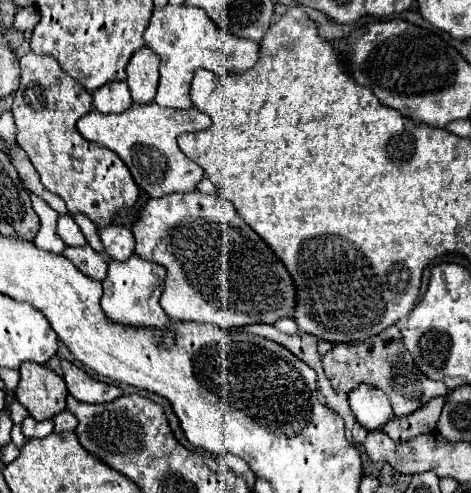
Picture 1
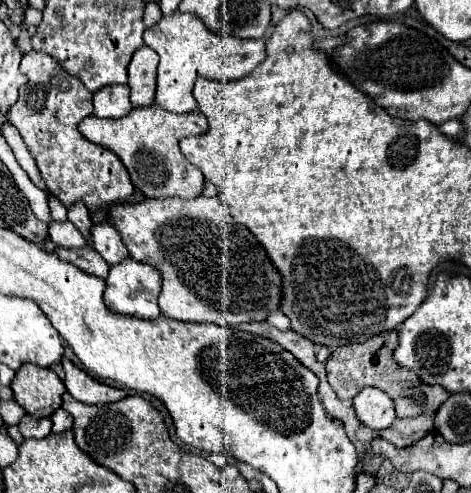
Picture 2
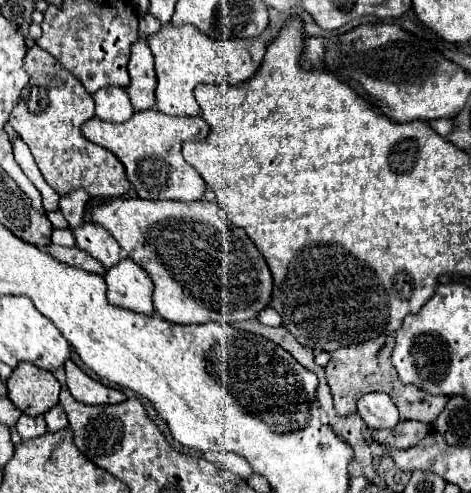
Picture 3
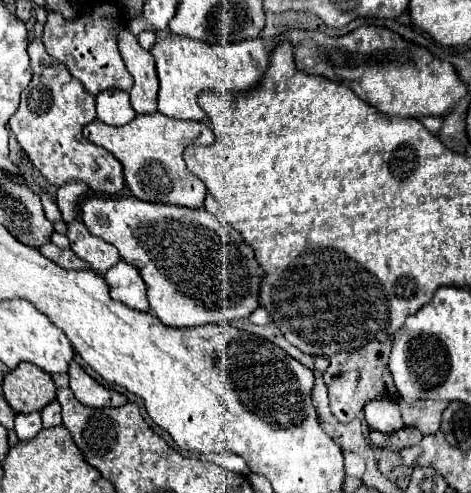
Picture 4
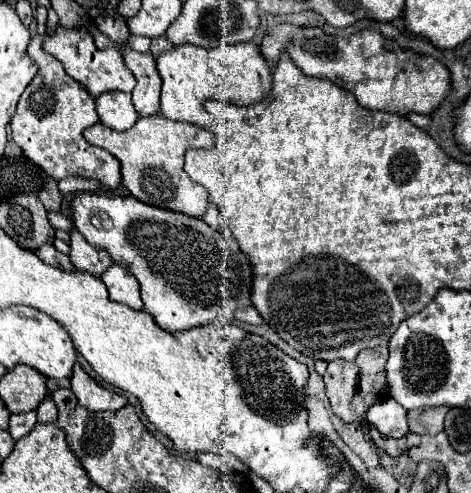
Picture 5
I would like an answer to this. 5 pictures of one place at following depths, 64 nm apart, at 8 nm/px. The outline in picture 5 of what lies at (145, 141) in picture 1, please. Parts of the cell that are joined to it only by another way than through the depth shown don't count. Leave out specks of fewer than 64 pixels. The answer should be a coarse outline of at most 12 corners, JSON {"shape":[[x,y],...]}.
{"shape":[[162,114],[124,132],[98,122],[90,144],[120,160],[136,200],[202,218],[208,190],[182,166],[214,136]]}

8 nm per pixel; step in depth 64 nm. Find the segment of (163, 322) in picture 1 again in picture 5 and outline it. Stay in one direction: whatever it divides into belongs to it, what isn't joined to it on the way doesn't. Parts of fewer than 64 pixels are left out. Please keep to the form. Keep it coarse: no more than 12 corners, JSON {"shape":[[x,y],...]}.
{"shape":[[112,264],[100,280],[112,302],[142,310],[140,284],[124,266]]}

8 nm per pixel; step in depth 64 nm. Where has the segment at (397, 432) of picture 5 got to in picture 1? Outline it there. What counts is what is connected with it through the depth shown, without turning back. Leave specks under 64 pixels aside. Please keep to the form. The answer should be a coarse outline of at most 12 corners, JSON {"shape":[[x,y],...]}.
{"shape":[[360,384],[348,402],[366,430],[380,430],[392,418],[380,388]]}

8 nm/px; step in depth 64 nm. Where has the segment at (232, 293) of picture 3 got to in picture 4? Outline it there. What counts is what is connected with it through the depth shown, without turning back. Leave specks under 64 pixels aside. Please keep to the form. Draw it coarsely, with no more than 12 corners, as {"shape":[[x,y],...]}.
{"shape":[[84,196],[170,328],[248,318],[262,268],[204,208]]}

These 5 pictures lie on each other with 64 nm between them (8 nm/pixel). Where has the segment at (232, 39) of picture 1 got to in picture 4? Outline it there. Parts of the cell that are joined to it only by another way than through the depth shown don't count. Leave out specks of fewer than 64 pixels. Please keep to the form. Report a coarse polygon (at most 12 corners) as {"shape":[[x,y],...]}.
{"shape":[[170,34],[150,52],[158,110],[209,126],[198,94],[250,92],[260,38],[214,46]]}

